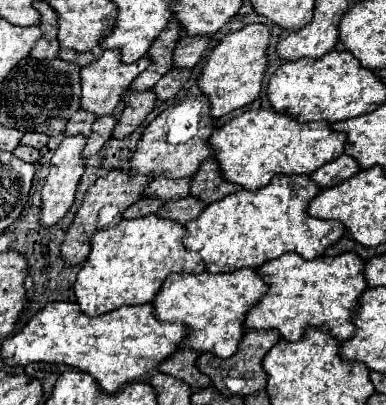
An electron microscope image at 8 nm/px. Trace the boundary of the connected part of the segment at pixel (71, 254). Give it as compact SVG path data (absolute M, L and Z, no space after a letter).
M110 170L108 174L100 176L86 192L80 210L74 216L74 222L70 224L64 242L60 246L60 258L64 258L64 262L68 262L68 266L76 266L80 262L84 262L84 258L88 256L90 250L90 240L96 232L106 230L122 220L122 212L136 202L142 196L142 190L146 188L146 184L150 182L148 176L128 176L128 172L122 170Z

